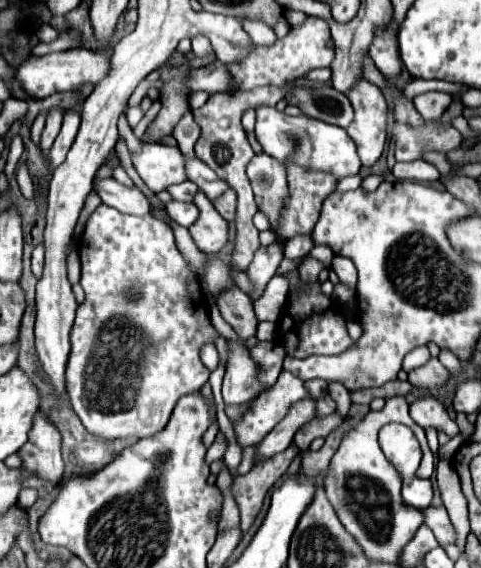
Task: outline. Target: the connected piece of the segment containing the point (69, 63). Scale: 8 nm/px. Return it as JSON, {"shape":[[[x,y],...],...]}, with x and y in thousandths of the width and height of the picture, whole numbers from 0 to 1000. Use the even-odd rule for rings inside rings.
{"shape":[[[164,83],[164,86],[143,86],[143,90],[131,90],[131,93],[102,93],[102,97],[89,97],[89,100],[60,100],[40,121],[35,121],[35,139],[44,143],[48,157],[77,171],[77,174],[89,174],[89,171],[102,171],[110,164],[123,164],[123,160],[160,160],[168,157],[173,150],[202,150],[210,139],[218,139],[227,129],[227,90],[218,86],[177,86],[177,83]]]}

